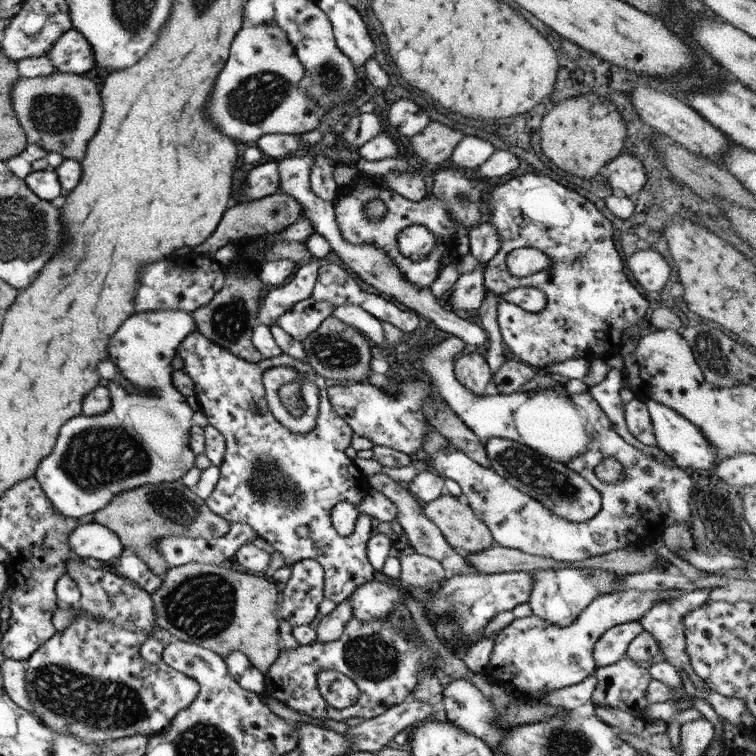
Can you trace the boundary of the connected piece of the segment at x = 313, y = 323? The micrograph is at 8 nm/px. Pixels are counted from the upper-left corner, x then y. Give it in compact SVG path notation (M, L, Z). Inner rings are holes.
M307 297L286 310L277 319L276 324L289 336L301 342L323 319L331 316L333 308L330 302L316 301Z

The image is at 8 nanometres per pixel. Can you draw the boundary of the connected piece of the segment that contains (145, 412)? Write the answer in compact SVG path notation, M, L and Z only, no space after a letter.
M164 310L164 311L145 311L140 313L131 314L113 333L111 340L109 340L108 358L111 359L117 368L121 371L121 376L124 376L125 380L129 381L129 384L133 386L133 392L126 392L121 384L116 381L108 381L106 387L108 388L111 406L107 412L102 415L93 416L93 418L87 418L87 416L77 416L77 418L71 418L67 420L57 433L53 448L51 452L47 453L38 464L35 469L34 477L37 479L39 486L45 493L45 496L49 499L49 502L54 506L56 513L62 514L66 517L74 519L81 518L85 514L93 514L95 511L102 509L115 495L123 491L133 490L137 487L144 487L145 485L156 485L163 483L172 483L173 481L181 480L182 476L193 466L195 462L195 455L189 448L190 426L192 411L191 408L185 402L186 397L179 394L173 384L171 383L171 360L176 356L177 345L185 338L190 332L196 329L196 324L192 313L186 313L176 310Z

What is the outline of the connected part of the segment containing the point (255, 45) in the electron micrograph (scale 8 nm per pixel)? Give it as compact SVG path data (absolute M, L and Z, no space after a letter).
M243 22L231 42L229 58L215 80L215 88L207 104L207 118L219 128L219 132L231 136L242 147L269 133L299 136L317 129L321 117L327 112L299 86L305 74L303 65L299 62L293 45L288 41L283 29L275 23L252 25Z

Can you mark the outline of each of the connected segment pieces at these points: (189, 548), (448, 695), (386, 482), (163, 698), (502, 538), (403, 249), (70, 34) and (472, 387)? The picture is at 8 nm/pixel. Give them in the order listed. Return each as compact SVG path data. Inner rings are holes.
M230 523L227 532L216 539L201 537L163 537L156 549L165 559L167 568L188 562L219 565L229 560L244 544L255 540L256 532L245 523Z
M468 680L450 681L442 690L439 707L445 710L446 720L451 724L498 749L500 736L507 729L496 726L489 701Z
M382 473L367 477L367 483L371 488L375 488L375 490L383 493L396 506L396 521L401 526L408 543L415 553L437 560L437 562L441 563L445 572L451 570L451 572L457 572L457 575L475 573L472 570L472 566L467 562L465 554L451 548L445 542L440 530L430 520L425 518L422 508L415 502L414 496L405 488L404 484L395 482Z
M69 560L66 564L66 573L77 583L80 599L77 602L77 609L80 611L78 615L75 615L71 621L71 624L67 625L67 628L56 632L48 638L43 644L39 645L39 648L35 649L35 652L31 653L31 656L24 660L25 674L24 674L24 687L27 691L28 699L31 703L32 715L43 726L47 727L51 732L55 734L69 734L86 741L87 743L105 743L122 739L123 737L130 737L133 735L143 735L149 738L152 734L160 733L163 729L168 727L171 719L177 712L182 711L194 698L198 691L198 684L185 674L177 672L170 666L167 666L163 661L159 660L156 663L147 663L139 655L139 646L150 636L150 633L156 627L154 616L151 614L153 610L153 603L150 596L139 588L136 584L130 583L126 578L117 576L108 571L103 571L101 568L92 569L89 568L83 560Z
M588 390L571 395L570 399L587 420L590 441L587 450L571 459L567 465L573 472L585 478L600 494L600 509L585 522L574 523L557 516L538 500L519 492L495 474L493 469L482 467L467 458L453 445L448 444L447 449L429 457L424 467L443 480L449 478L457 482L463 496L468 498L470 509L489 529L494 544L519 549L538 557L574 563L615 549L627 549L631 546L642 548L648 545L650 538L647 535L647 525L653 522L657 524L657 536L659 526L664 530L673 521L686 522L691 532L694 520L688 498L693 493L693 487L689 472L661 464L627 444L612 429L609 419ZM607 457L614 458L623 465L625 479L618 483L605 484L595 476L593 469L600 460Z
M409 225L397 235L399 252L412 261L423 260L434 247L435 237L421 225Z
M73 28L64 32L45 56L60 73L85 75L95 66L91 45Z
M477 351L454 360L454 375L468 391L476 395L483 395L485 386L492 378L487 362Z

